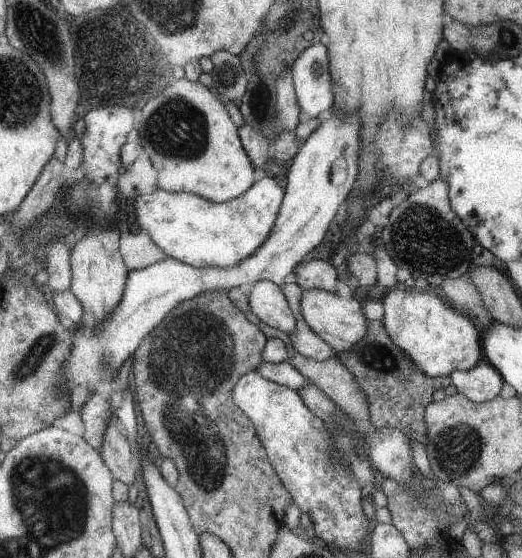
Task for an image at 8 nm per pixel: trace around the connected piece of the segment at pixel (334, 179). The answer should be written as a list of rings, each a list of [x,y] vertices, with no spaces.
[[[333,111],[331,117],[321,121],[318,128],[316,126],[316,130],[308,135],[292,158],[286,174],[285,198],[282,199],[281,211],[272,225],[272,231],[256,253],[238,262],[236,266],[195,268],[166,257],[141,270],[130,270],[116,311],[109,318],[102,318],[101,326],[80,326],[74,330],[72,350],[69,351],[68,359],[61,363],[59,379],[63,384],[63,395],[68,398],[67,414],[74,414],[75,419],[79,415],[79,410],[73,412],[70,409],[72,389],[84,384],[89,392],[94,393],[96,383],[111,381],[116,377],[118,368],[138,347],[142,337],[148,335],[160,323],[160,319],[180,302],[192,299],[202,292],[228,291],[230,287],[258,280],[271,281],[280,288],[284,284],[284,277],[293,271],[293,267],[306,253],[322,241],[328,223],[336,215],[336,209],[347,199],[349,191],[354,187],[361,149],[360,129],[362,116],[357,112]]]

